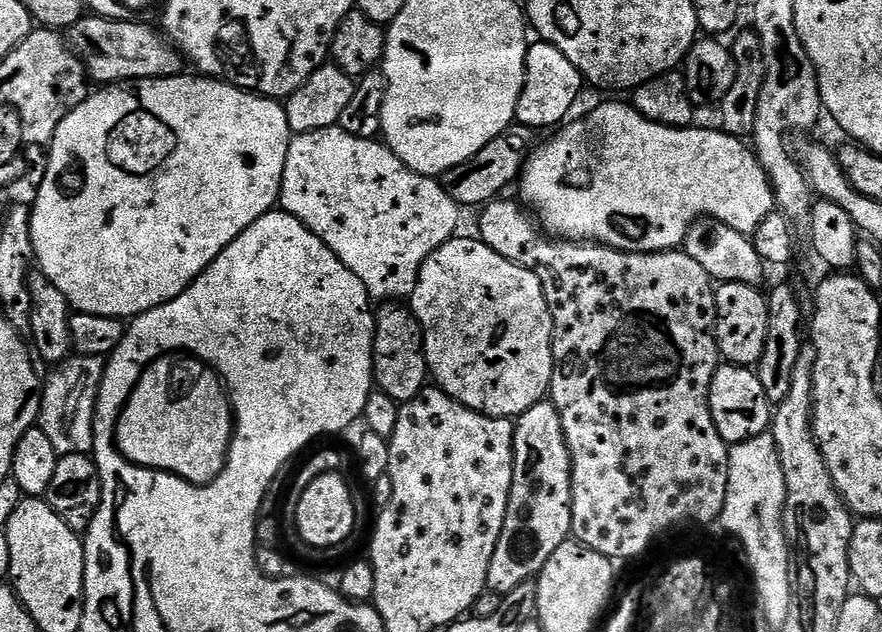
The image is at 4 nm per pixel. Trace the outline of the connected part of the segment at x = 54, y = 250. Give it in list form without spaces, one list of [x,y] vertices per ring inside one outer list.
[[[199,74],[188,75],[162,76],[159,80],[137,80],[101,87],[88,95],[77,108],[70,110],[70,114],[62,118],[58,130],[54,130],[54,138],[46,149],[48,165],[44,168],[36,201],[30,204],[30,234],[38,272],[65,295],[69,309],[125,322],[146,314],[178,298],[178,294],[186,291],[212,265],[214,258],[218,258],[218,254],[222,254],[222,250],[242,234],[242,230],[277,207],[282,174],[286,170],[286,154],[294,135],[288,125],[284,104],[266,96],[257,96],[255,92],[245,92],[242,88],[225,84],[223,80]]]

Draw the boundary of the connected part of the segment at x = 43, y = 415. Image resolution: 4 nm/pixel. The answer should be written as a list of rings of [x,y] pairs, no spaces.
[[[78,356],[64,360],[55,369],[52,377],[45,379],[38,397],[40,414],[38,427],[50,438],[50,446],[60,456],[75,452],[91,453],[92,411],[96,409],[96,388],[88,381],[88,376],[98,378],[104,373],[105,361],[98,356]]]

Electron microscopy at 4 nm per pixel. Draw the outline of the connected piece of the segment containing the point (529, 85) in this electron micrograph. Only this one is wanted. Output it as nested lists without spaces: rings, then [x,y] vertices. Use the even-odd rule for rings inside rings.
[[[543,42],[529,43],[524,67],[524,89],[516,107],[515,123],[525,124],[528,128],[555,129],[563,125],[573,115],[572,107],[580,96],[580,87],[585,87],[585,84],[574,62],[570,62],[562,50]]]

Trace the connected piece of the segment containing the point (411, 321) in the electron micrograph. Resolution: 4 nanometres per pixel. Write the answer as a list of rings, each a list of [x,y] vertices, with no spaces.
[[[384,306],[376,312],[376,333],[372,347],[372,375],[374,384],[381,392],[398,402],[413,400],[419,392],[423,392],[430,380],[428,363],[424,357],[424,335],[420,333],[420,325],[415,316],[404,306]]]

